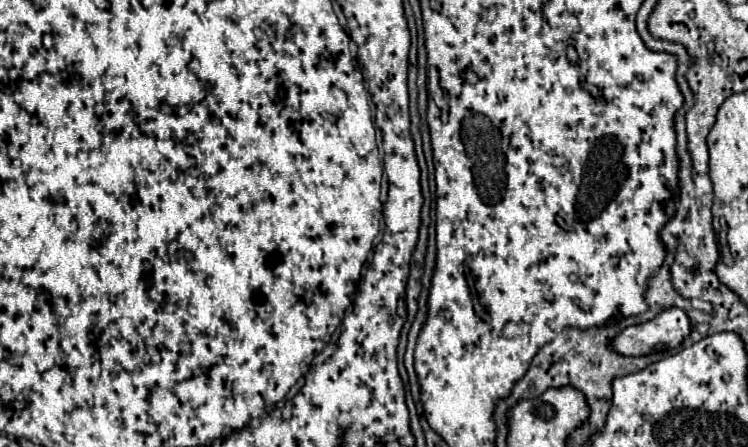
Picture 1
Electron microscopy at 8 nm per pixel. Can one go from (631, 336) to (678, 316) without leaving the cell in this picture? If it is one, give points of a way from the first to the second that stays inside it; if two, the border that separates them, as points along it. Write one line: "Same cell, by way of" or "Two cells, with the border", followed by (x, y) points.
Same cell, by way of (646, 338), (670, 318)

